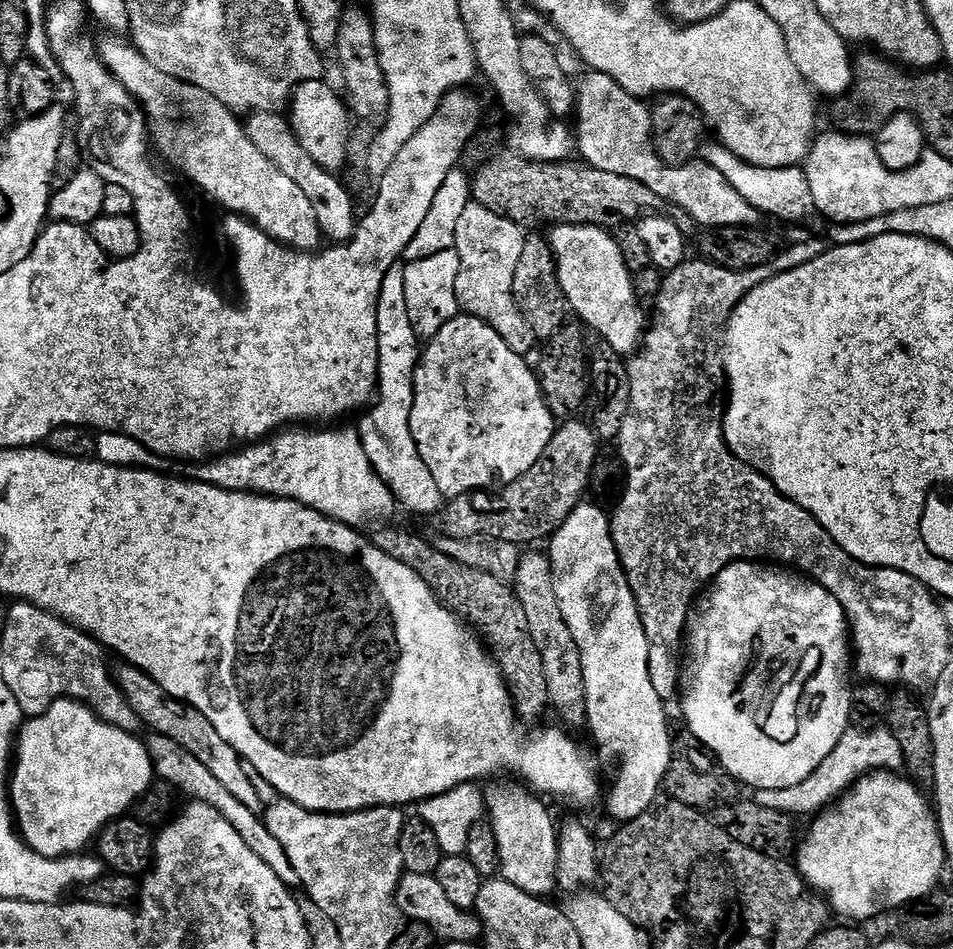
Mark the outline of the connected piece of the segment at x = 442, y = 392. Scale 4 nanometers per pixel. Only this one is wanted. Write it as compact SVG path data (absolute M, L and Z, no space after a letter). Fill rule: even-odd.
M467 314L453 317L442 326L442 330L439 330L435 337L423 345L420 361L414 374L410 430L414 434L414 442L418 446L418 454L422 454L422 462L426 462L426 470L430 470L430 474L434 474L434 482L438 482L438 490L445 498L461 496L477 490L488 490L493 487L491 484L512 484L518 478L522 478L522 474L526 474L530 470L530 466L534 466L534 462L538 462L538 458L542 458L546 446L552 440L552 435L556 433L558 421L544 400L544 392L540 389L539 375L534 371L533 365L531 368L528 363L529 361L525 357L514 354L514 350L510 350L510 346L506 346L506 342L502 342L502 338L498 338L498 334L490 325Z

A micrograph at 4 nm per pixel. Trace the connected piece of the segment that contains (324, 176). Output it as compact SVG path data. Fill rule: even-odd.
M257 112L251 117L252 121L247 121L246 127L252 137L254 146L290 178L290 182L295 182L302 189L302 194L310 198L310 206L314 206L314 214L318 218L318 226L325 237L328 236L333 245L340 246L352 239L356 234L358 223L358 211L348 194L348 188L339 179L341 178L335 172L327 172L310 154L306 154L306 146L298 142L295 130L292 129L289 117L275 112Z

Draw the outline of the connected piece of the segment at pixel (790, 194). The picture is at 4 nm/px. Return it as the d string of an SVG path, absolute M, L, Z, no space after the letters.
M716 146L711 159L715 161L724 177L732 183L734 190L742 194L750 202L757 213L769 212L780 220L812 220L817 219L818 213L814 207L814 198L810 194L810 182L803 167L795 168L755 168L740 160L732 151Z

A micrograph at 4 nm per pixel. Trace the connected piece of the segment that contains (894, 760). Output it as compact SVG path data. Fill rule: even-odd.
M880 726L880 729L872 732L866 732L870 730L858 730L849 728L845 731L828 763L818 766L818 770L810 778L806 778L806 782L802 782L798 786L779 788L769 792L757 791L754 796L756 803L766 806L770 810L787 812L796 818L808 815L811 817L839 800L857 780L862 780L873 772L898 772L903 769L905 763L902 748L887 727Z

